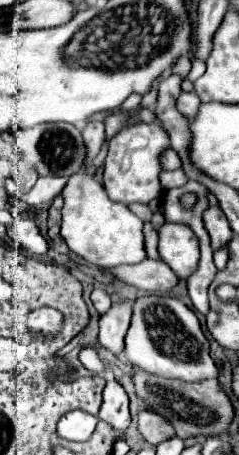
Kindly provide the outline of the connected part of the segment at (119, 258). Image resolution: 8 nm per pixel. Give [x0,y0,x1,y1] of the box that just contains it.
[61,170,147,270]

